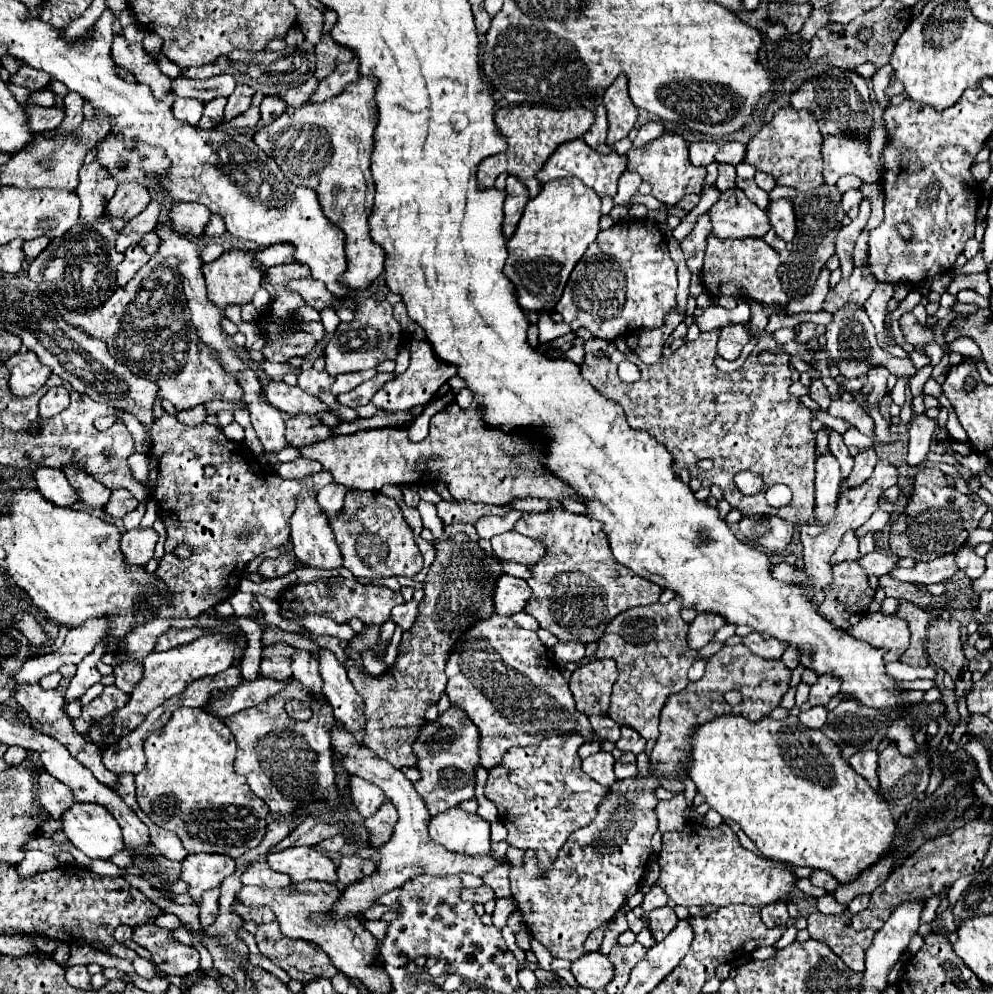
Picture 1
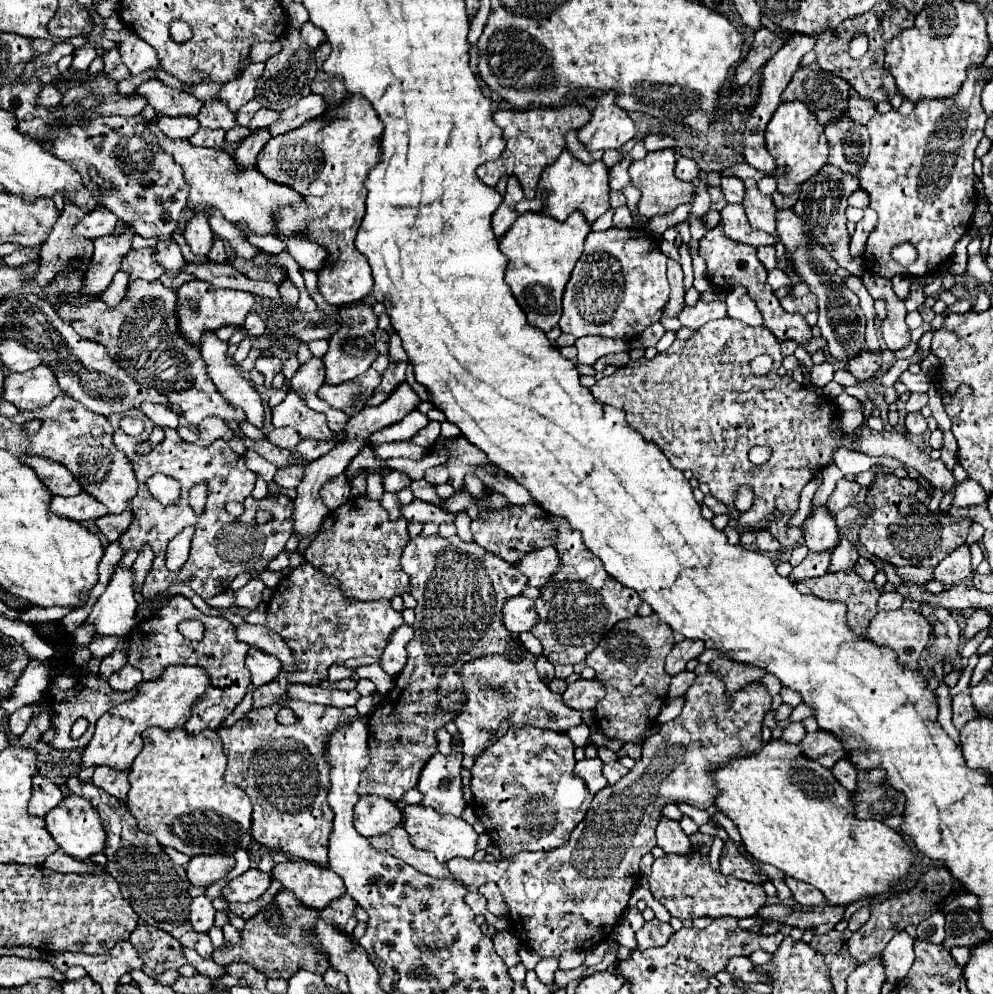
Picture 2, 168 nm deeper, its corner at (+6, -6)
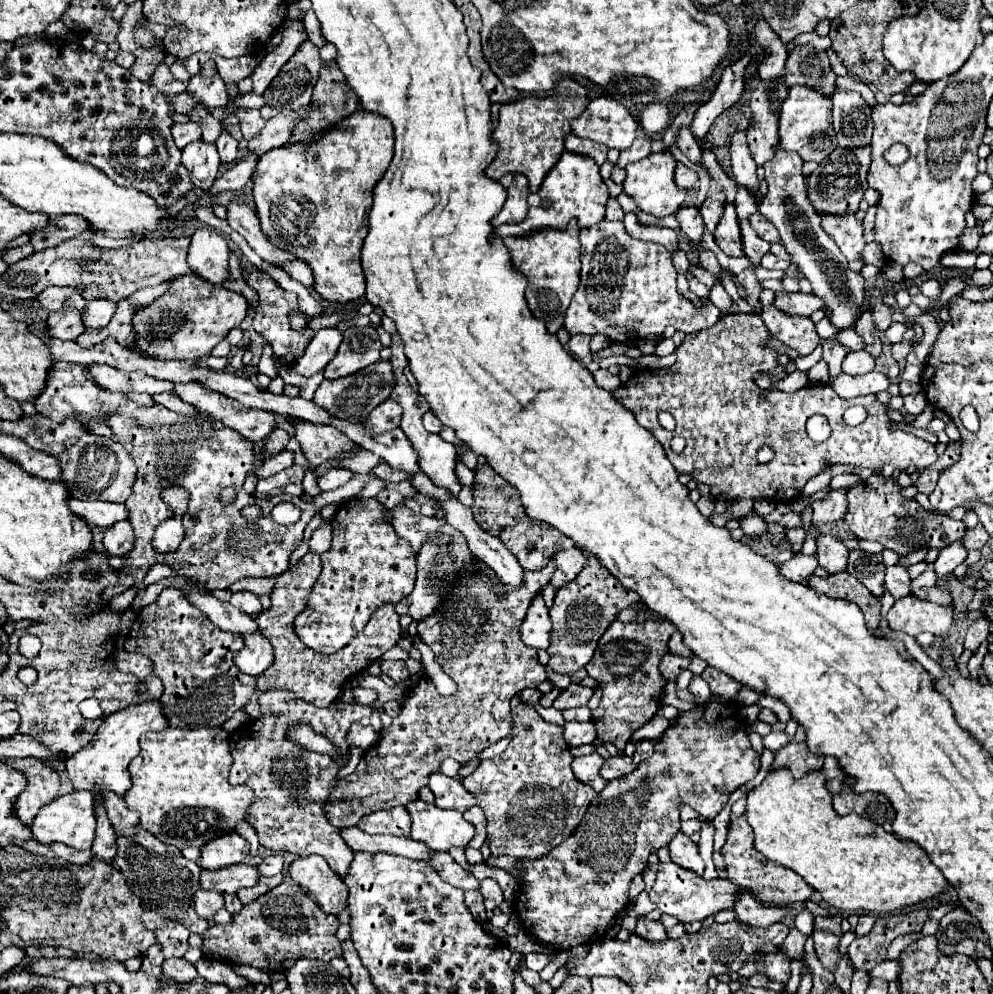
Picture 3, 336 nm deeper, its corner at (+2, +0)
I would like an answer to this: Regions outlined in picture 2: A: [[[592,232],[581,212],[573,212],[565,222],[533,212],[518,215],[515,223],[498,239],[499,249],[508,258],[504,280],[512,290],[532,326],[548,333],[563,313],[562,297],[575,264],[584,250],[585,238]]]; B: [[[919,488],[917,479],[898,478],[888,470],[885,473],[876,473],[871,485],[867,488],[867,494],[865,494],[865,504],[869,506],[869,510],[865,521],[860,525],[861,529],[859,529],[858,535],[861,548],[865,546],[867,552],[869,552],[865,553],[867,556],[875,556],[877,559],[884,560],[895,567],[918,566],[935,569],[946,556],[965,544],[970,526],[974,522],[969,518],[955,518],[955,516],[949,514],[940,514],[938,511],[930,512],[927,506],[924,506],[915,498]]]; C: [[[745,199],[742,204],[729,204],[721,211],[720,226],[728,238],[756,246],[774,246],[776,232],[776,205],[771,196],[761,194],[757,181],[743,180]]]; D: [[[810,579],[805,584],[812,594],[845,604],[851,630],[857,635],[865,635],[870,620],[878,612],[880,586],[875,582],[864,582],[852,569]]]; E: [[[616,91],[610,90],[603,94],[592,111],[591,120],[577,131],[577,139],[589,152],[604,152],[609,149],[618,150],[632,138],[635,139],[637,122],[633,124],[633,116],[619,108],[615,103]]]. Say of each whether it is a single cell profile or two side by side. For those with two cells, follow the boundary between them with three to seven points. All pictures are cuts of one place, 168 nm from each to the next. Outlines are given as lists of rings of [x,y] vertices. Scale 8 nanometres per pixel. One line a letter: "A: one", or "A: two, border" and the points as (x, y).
A: one
B: one
C: two, border (742, 204), (749, 223), (757, 229), (768, 232), (776, 239)
D: one
E: one

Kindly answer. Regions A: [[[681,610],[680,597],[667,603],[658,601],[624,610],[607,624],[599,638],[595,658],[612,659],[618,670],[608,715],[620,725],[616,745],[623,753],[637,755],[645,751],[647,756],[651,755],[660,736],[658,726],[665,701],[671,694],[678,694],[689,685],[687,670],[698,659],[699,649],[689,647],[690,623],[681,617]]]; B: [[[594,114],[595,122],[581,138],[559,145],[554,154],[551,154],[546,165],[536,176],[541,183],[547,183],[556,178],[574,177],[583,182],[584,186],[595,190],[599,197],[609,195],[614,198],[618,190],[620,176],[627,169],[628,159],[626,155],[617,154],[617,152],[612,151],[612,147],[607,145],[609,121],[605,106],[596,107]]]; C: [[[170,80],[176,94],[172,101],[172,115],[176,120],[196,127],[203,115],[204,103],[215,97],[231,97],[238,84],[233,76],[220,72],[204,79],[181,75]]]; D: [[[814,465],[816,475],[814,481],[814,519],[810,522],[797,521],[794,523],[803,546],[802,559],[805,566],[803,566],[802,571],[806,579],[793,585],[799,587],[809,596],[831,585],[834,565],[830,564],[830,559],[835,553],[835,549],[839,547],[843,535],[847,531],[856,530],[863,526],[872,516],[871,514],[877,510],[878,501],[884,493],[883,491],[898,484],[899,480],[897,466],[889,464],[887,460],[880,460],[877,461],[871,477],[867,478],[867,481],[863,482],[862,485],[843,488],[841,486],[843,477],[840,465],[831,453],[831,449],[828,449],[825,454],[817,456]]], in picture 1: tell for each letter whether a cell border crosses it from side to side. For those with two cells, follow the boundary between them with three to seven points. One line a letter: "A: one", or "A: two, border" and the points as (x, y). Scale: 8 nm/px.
A: two, border (620, 725), (626, 724), (630, 726), (645, 742), (645, 750)
B: two, border (582, 137), (592, 149), (600, 153), (612, 151)
C: two, border (176, 97), (195, 97), (203, 103)
D: two, border (843, 488), (835, 504), (833, 516), (824, 523), (814, 519)

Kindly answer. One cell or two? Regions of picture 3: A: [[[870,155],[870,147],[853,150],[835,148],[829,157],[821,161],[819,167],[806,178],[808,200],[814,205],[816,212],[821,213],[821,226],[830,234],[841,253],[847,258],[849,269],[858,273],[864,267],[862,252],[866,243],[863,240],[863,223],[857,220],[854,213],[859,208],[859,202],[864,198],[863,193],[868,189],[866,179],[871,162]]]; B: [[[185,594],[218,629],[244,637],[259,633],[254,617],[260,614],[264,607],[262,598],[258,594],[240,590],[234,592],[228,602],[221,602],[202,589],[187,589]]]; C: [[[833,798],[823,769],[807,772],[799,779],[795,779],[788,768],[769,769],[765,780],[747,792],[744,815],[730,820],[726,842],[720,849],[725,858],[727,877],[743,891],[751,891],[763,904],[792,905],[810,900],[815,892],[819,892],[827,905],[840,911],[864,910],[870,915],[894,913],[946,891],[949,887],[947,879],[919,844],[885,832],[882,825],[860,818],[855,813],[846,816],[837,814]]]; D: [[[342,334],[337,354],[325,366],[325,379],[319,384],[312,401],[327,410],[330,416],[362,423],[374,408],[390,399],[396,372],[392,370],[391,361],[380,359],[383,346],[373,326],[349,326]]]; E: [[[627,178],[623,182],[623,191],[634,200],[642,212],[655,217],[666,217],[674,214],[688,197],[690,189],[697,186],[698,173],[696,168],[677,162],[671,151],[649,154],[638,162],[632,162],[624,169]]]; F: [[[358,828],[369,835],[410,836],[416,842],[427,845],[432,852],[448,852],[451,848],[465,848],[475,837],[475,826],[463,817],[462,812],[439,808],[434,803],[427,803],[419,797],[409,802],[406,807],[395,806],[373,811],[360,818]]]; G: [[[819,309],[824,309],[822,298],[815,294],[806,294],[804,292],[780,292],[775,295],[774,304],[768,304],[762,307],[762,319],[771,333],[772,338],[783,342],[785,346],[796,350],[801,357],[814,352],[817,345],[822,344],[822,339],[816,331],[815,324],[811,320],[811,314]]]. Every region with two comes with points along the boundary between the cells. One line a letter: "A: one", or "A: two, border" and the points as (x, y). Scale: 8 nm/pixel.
A: two, border (853, 213), (837, 215), (822, 215)
B: two, border (228, 602), (241, 609), (253, 617)
C: two, border (744, 815), (752, 830), (753, 846), (770, 861), (798, 873), (816, 891)
D: two, border (379, 360), (343, 377), (325, 379)
E: two, border (678, 162), (674, 170), (674, 180), (682, 187), (689, 189)
F: two, border (406, 807), (405, 809), (411, 822), (409, 826), (410, 835)
G: two, border (773, 305), (786, 313), (810, 317)

